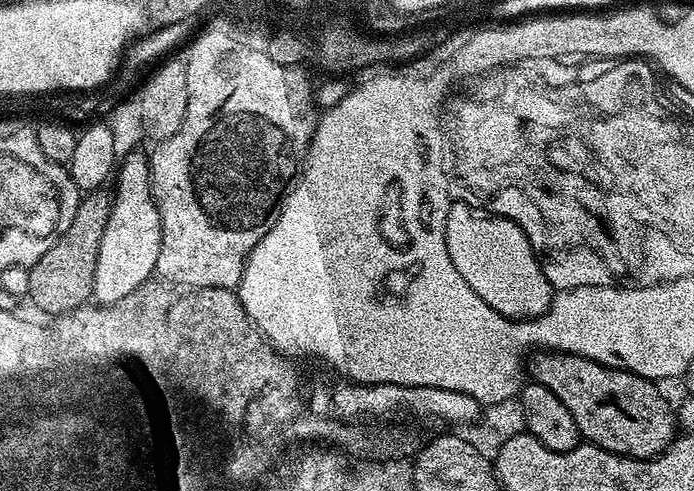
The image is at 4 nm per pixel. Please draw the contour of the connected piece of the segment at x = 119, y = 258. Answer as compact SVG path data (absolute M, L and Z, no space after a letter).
M135 150L123 157L114 172L117 184L112 196L110 222L106 222L106 234L102 234L98 266L94 270L92 294L97 305L122 301L126 295L133 294L143 283L153 279L156 271L158 250L162 246L162 222L152 197L150 160L141 152Z

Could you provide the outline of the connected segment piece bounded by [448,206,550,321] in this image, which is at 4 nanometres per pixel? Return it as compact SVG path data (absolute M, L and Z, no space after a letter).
M453 206L452 211L454 218L448 223L448 250L454 266L460 269L460 274L468 280L468 284L477 290L496 288L496 300L491 301L492 308L508 320L537 320L546 314L546 310L550 309L548 286L542 278L542 262L534 264L534 250L526 238L514 226L500 222L496 232L494 224L490 224L490 218L470 218L464 206Z

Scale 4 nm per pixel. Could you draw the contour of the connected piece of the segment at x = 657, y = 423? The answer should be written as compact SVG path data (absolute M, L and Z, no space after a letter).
M549 350L537 351L531 357L530 376L535 383L546 386L550 394L555 394L566 405L566 410L570 410L574 422L578 422L581 437L587 443L597 444L602 450L634 457L636 460L647 460L650 457L659 456L675 440L678 432L675 407L672 402L669 403L664 398L655 381L644 379L641 375L630 371L608 368L605 364L587 360L569 352Z

